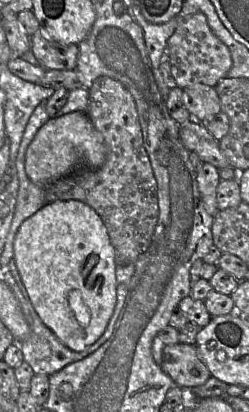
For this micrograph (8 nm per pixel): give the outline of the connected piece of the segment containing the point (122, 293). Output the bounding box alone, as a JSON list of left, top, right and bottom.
[19,283,127,376]

